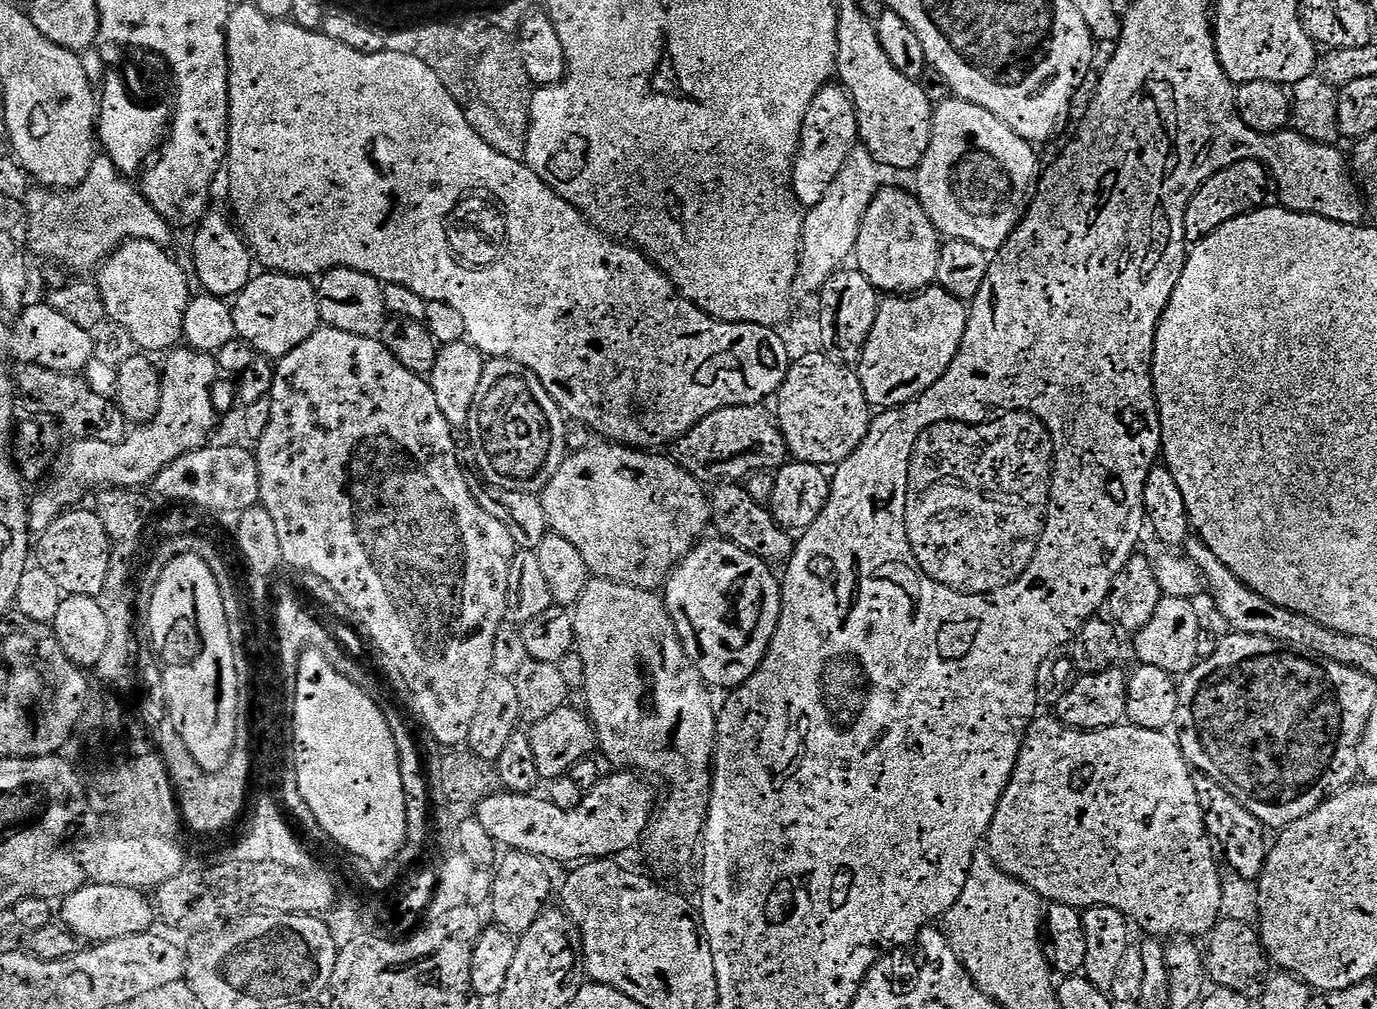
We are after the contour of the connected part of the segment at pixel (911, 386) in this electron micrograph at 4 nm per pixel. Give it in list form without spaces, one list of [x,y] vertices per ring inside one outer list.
[[[929,286],[915,294],[896,294],[881,299],[876,321],[858,361],[858,375],[869,405],[876,410],[899,408],[934,386],[934,382],[938,382],[938,378],[958,354],[967,321],[968,308],[965,301],[954,298],[954,294],[939,286]]]

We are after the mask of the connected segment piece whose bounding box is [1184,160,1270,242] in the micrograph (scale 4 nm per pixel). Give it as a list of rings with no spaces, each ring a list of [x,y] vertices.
[[[1243,160],[1226,166],[1222,171],[1211,176],[1190,198],[1184,215],[1184,239],[1188,242],[1201,240],[1209,236],[1214,229],[1230,220],[1265,203],[1264,191],[1270,188],[1268,172],[1257,160]]]

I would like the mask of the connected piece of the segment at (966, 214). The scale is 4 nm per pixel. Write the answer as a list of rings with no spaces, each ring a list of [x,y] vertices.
[[[947,98],[941,104],[937,103],[932,110],[932,133],[928,139],[928,145],[924,151],[924,157],[914,169],[916,175],[916,188],[914,187],[914,195],[919,200],[922,210],[926,210],[926,218],[930,218],[930,222],[940,233],[941,237],[950,240],[961,240],[962,242],[971,242],[973,246],[978,246],[989,254],[995,254],[1000,247],[1008,241],[1012,231],[1020,224],[1020,219],[1024,217],[1024,213],[1030,203],[1030,197],[1033,195],[1034,189],[1038,184],[1038,168],[1036,172],[1036,152],[1037,149],[1028,141],[1022,139],[1018,134],[1014,134],[1014,130],[1010,130],[1010,126],[1006,126],[1006,122],[1002,122],[998,118],[994,118],[994,114],[990,114],[990,110],[982,110],[982,106],[974,106],[974,102],[966,102],[959,98]]]

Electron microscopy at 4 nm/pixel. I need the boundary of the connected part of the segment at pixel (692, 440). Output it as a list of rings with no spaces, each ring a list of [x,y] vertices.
[[[747,404],[720,408],[702,418],[675,441],[676,463],[701,482],[740,482],[752,472],[780,468],[789,459],[788,445],[784,442],[779,423],[771,415],[768,417],[764,410],[763,407]]]

